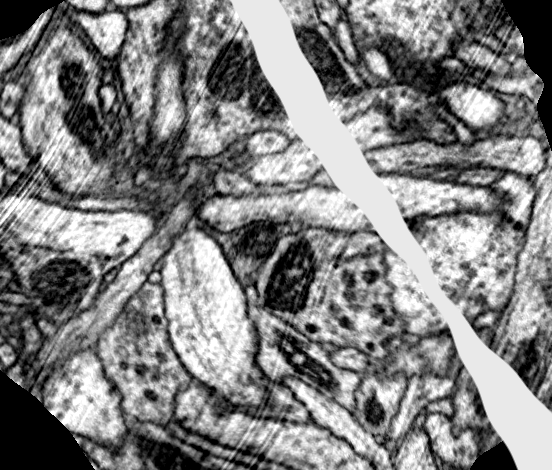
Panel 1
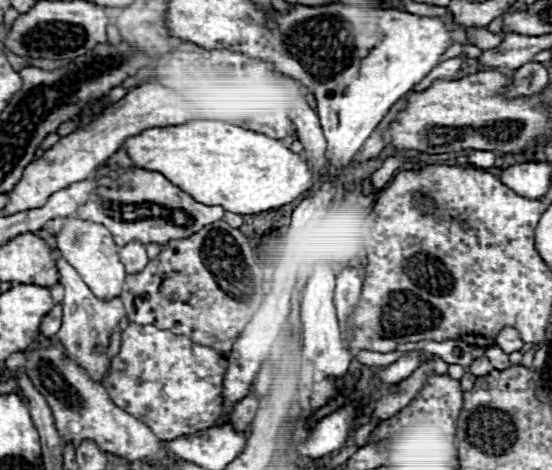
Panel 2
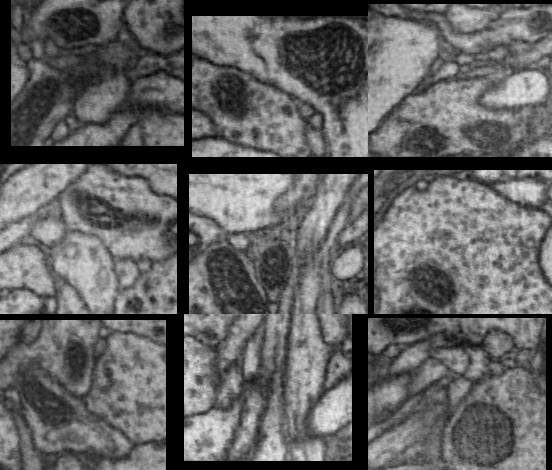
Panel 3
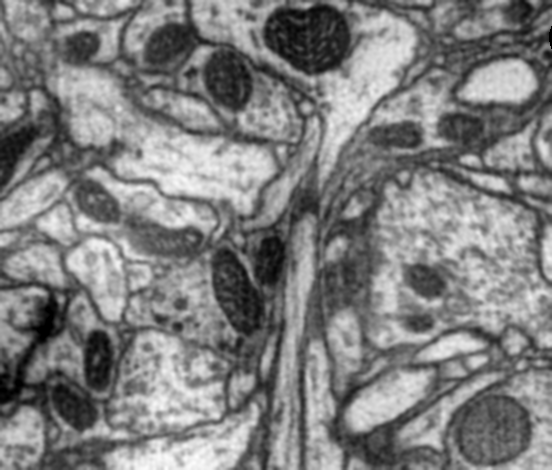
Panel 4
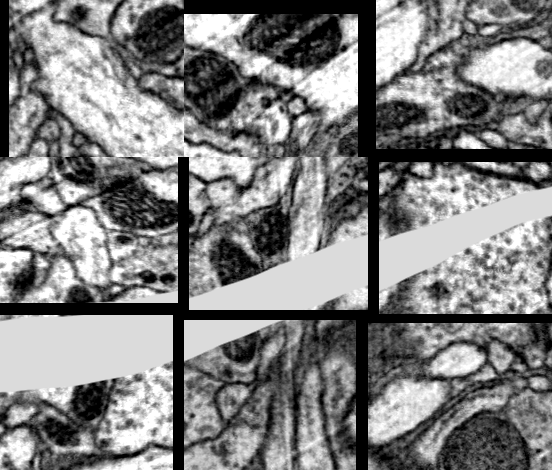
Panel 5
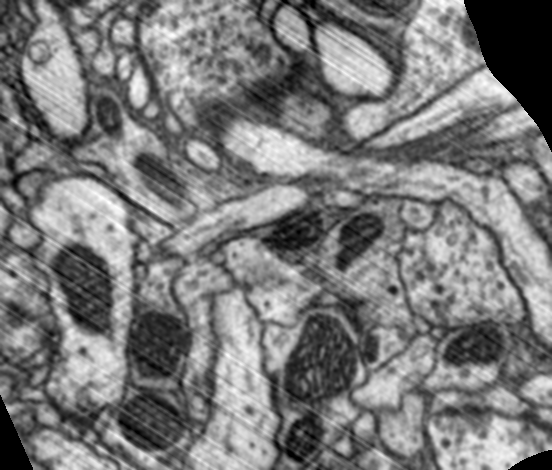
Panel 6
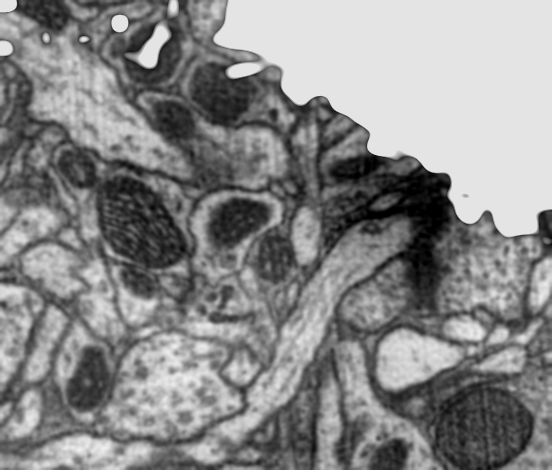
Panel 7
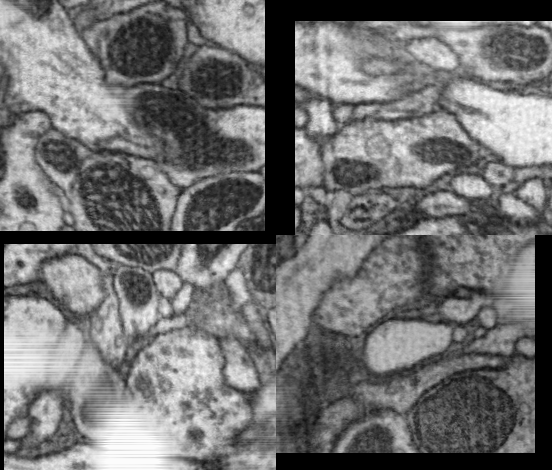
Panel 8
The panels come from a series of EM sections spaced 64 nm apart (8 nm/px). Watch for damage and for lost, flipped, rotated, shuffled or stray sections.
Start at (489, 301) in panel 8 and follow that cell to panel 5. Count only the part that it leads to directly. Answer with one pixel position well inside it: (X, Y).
(459, 361)

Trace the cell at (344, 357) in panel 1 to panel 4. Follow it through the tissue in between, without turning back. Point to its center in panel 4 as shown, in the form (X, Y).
(141, 274)

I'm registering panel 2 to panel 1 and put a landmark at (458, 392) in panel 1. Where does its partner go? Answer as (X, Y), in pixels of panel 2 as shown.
(61, 338)

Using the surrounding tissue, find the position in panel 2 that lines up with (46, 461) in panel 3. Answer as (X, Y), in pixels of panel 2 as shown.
(65, 455)

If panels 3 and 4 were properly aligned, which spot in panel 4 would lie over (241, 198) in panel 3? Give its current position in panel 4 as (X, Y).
(239, 189)

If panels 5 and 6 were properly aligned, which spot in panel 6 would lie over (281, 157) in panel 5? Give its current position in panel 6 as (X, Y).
(219, 256)

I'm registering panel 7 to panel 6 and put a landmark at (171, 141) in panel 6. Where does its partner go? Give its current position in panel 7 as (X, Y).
(404, 181)

